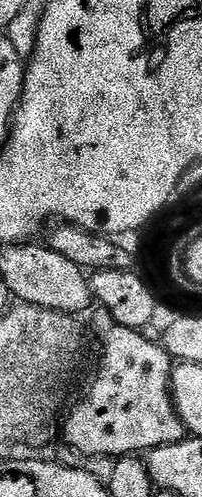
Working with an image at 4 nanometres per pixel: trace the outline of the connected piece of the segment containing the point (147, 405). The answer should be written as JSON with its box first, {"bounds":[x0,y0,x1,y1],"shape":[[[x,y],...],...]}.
{"bounds":[63,309,186,457],"shape":[[[103,309],[98,310],[93,327],[101,338],[101,364],[97,367],[97,380],[90,385],[89,392],[74,407],[72,404],[64,416],[63,435],[65,431],[66,441],[81,455],[120,457],[178,443],[180,439],[186,438],[185,423],[177,410],[171,386],[175,363],[164,346],[158,340],[156,343],[148,339],[138,328],[119,325]]]}

